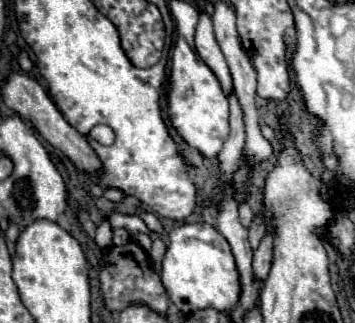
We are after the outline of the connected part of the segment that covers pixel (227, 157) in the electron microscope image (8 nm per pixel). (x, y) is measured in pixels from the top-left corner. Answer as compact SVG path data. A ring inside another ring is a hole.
M231 91L229 93L229 105L231 105L231 135L225 141L221 153L219 153L219 161L221 161L221 171L223 171L223 179L225 183L231 179L231 175L237 171L237 159L243 151L245 145L245 113L241 111L237 93Z

